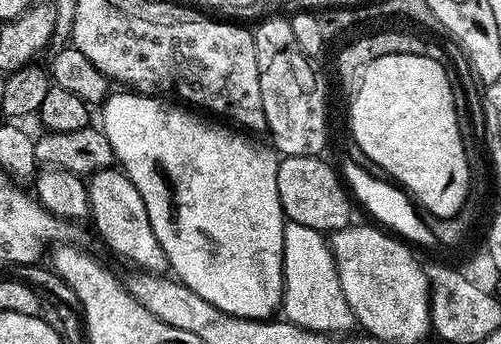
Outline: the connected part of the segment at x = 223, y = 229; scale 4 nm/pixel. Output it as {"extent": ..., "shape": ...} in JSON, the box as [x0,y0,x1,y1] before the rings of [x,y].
{"extent":[98,90,286,320],"shape":[[[131,90],[116,91],[120,92],[115,93],[113,91],[103,101],[100,109],[104,109],[101,110],[100,116],[98,112],[98,124],[110,142],[115,161],[130,178],[130,182],[134,182],[134,186],[138,186],[138,194],[142,194],[142,202],[146,202],[146,214],[150,214],[150,226],[154,230],[154,238],[158,238],[158,242],[166,254],[171,275],[190,290],[194,290],[194,294],[206,298],[206,302],[218,306],[218,310],[226,310],[226,314],[234,314],[251,320],[267,320],[275,317],[281,311],[284,296],[283,232],[286,223],[282,202],[278,198],[278,166],[280,160],[277,153],[267,143],[265,143],[266,145],[259,144],[256,141],[259,139],[253,138],[235,127],[225,126],[220,122],[207,124],[204,121],[207,119],[203,115],[197,114],[187,107],[176,106],[180,108],[171,108],[168,105],[171,103],[155,96],[145,96]]]}

